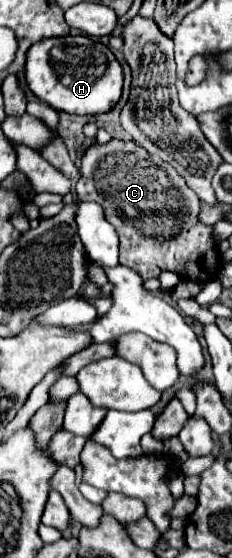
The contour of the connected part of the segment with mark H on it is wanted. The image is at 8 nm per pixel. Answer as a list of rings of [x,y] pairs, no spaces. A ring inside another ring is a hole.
[[[66,35],[38,41],[26,53],[26,83],[30,91],[56,111],[98,115],[110,111],[122,95],[122,67],[114,53],[86,35]]]

